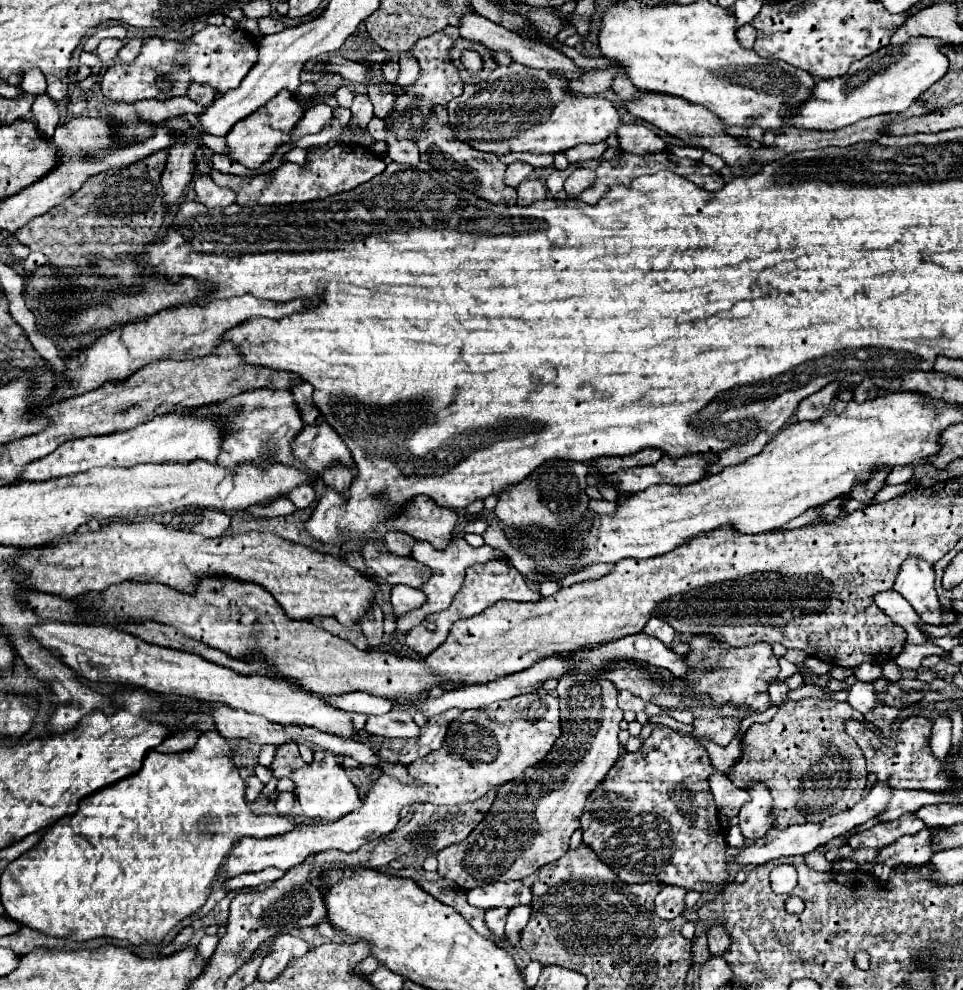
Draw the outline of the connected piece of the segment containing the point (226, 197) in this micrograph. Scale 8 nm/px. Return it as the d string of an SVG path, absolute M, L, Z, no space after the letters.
M209 176L197 178L195 192L197 192L197 200L207 208L225 208L227 204L235 202L235 192L217 186Z

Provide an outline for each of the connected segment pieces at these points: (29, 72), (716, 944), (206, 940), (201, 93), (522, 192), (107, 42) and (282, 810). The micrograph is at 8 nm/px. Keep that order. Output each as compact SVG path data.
M27 64L23 67L23 80L20 84L24 92L39 95L46 93L46 80L37 65Z
M713 926L713 928L707 932L707 938L709 938L709 950L711 950L713 954L723 954L725 948L729 948L727 932L723 932L721 926Z
M203 936L203 940L197 944L197 952L195 952L197 958L199 960L209 960L213 950L215 950L215 946L217 946L217 942L219 942L217 936Z
M193 84L189 90L187 90L187 96L203 106L209 106L211 100L215 100L215 92L207 86L199 86L199 84Z
M523 180L523 184L517 186L517 204L521 206L529 206L537 200L545 200L547 198L547 190L539 180Z
M105 38L99 48L97 48L97 56L101 60L113 60L119 52L119 48L123 46L123 40L117 40L117 38Z
M281 792L281 794L279 794L279 800L277 800L277 804L275 804L277 814L281 814L281 816L291 816L293 806L295 806L295 794L291 794L291 792Z

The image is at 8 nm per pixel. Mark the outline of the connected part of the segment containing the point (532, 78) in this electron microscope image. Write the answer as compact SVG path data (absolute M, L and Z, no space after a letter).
M515 62L497 66L487 80L467 84L463 94L453 98L447 106L457 138L475 150L493 152L497 156L507 152L565 152L583 142L601 142L621 126L621 116L607 98L575 96L565 76Z

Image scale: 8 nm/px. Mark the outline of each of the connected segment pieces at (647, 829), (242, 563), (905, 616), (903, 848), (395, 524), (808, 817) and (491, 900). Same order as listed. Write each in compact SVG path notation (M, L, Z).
M659 726L651 732L649 740L641 746L639 752L627 752L623 754L615 768L605 776L605 780L589 794L587 802L585 802L585 812L583 816L579 818L581 820L581 830L583 830L583 842L619 876L621 882L661 882L661 884L673 884L673 886L681 886L681 888L693 888L697 892L705 892L709 890L711 886L723 882L727 878L727 872L725 872L725 850L727 850L727 844L723 842L723 830L719 826L719 820L717 820L717 806L713 802L713 794L709 790L709 784L707 784L707 778L711 776L711 762L709 762L709 756L705 752L705 748L699 744L697 738L693 736L679 736L677 732L673 732L671 728L667 726Z
M151 518L137 522L117 520L103 524L95 534L61 536L43 548L25 550L17 558L17 566L19 572L31 572L31 578L25 582L27 588L69 600L83 592L103 592L111 584L123 580L161 582L181 592L193 592L193 586L201 578L225 574L267 588L293 620L333 616L345 626L361 624L379 592L379 582L375 578L357 572L343 558L295 544L275 534L245 532L205 538L195 532L173 530Z
M895 590L879 592L875 596L875 604L891 616L891 620L899 626L903 626L907 633L906 642L911 644L923 644L929 640L929 636L921 630L921 616L911 608L911 604Z
M925 826L915 836L903 836L899 842L881 848L875 862L883 862L887 866L899 866L899 864L915 864L915 862L927 862L934 854L933 836L935 828Z
M417 496L407 504L403 516L399 516L399 520L391 520L387 526L389 530L407 532L417 540L427 540L435 548L443 550L453 538L455 524L457 514L451 508L441 508L427 496Z
M803 698L799 701L787 700L777 713L765 724L753 724L741 738L741 758L731 766L731 780L739 788L749 788L753 782L763 780L773 794L771 818L773 826L785 830L793 824L817 824L835 816L835 812L853 808L861 798L867 784L865 756L857 742L847 734L845 722L851 720L853 706L849 702Z
M493 882L493 884L483 884L479 888L473 888L467 892L467 902L471 902L477 908L489 910L495 906L517 906L517 904L531 904L533 902L533 892L531 886L525 886L523 882Z

